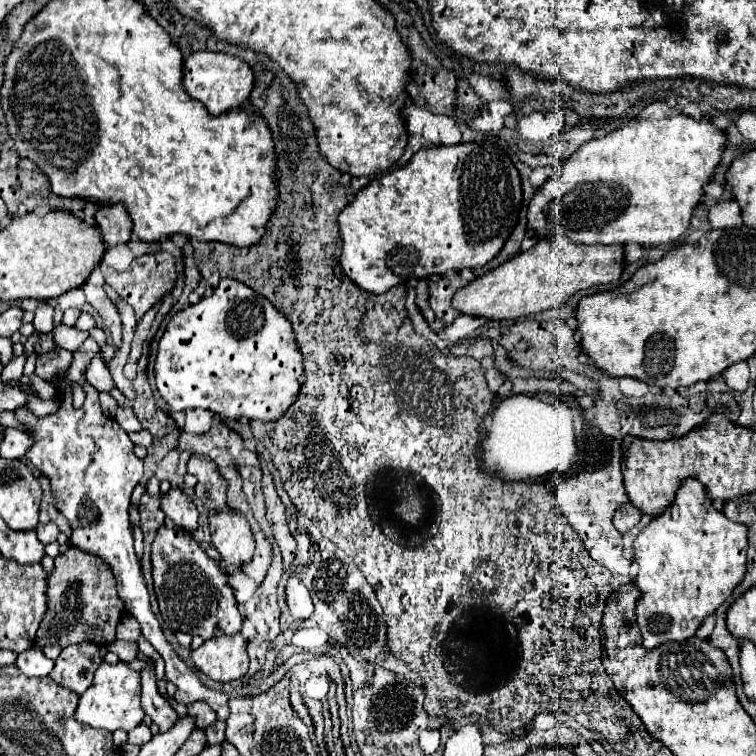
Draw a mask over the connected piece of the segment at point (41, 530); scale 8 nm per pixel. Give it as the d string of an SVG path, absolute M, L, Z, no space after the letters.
M50 521L48 525L38 525L36 527L36 533L38 533L38 539L44 543L44 545L48 545L48 543L52 543L52 541L56 541L56 537L58 537L58 527Z

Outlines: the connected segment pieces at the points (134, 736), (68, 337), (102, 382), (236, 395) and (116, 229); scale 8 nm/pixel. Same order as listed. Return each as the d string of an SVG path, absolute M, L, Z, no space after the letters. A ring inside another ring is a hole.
M138 725L136 729L132 729L132 731L128 733L128 743L142 747L146 741L150 741L150 737L152 737L150 729L148 729L146 725Z
M63 323L54 327L52 331L56 345L68 351L74 352L89 337L86 331L78 330L75 327L68 327Z
M96 355L96 357L86 365L84 377L86 377L86 381L88 381L92 387L96 387L98 391L106 391L106 393L108 393L108 391L114 387L114 381L112 381L112 377L110 377L110 371L108 371L108 367L106 367L106 363L102 361L100 355Z
M222 279L212 295L202 297L200 303L178 311L170 319L160 339L154 375L158 391L172 411L188 411L200 407L228 419L246 417L276 421L298 399L304 369L302 353L298 353L290 321L278 313L266 297L254 293L244 283L236 279Z
M122 203L98 207L94 219L96 219L96 227L100 229L104 243L108 247L130 241L132 221L130 221L130 215L126 213L126 207Z

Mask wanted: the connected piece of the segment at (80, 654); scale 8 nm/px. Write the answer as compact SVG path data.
M88 641L76 643L62 649L50 677L62 687L68 687L80 695L92 685L92 677L100 663L102 663L102 657L98 653L98 645Z

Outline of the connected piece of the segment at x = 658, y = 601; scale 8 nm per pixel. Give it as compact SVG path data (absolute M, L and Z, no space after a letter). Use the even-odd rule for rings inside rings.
M686 479L676 493L674 503L636 537L634 541L634 561L640 565L636 575L636 587L642 591L638 601L638 625L642 631L644 649L654 649L668 641L686 641L694 637L698 627L708 615L730 597L736 585L740 585L746 573L746 549L748 549L748 529L742 523L730 521L722 511L712 507L706 489L696 479Z

